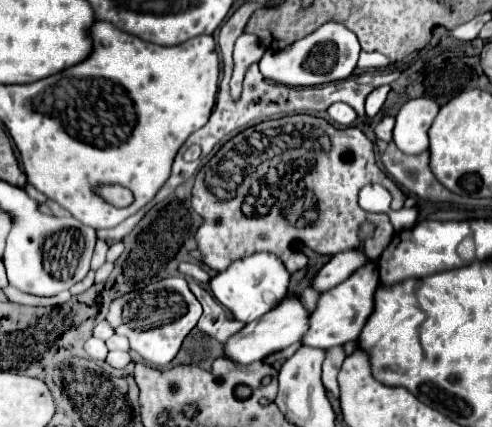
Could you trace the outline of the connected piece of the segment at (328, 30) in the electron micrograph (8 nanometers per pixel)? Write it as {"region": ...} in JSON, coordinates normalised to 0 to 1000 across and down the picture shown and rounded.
{"region":[[[667,49],[663,59],[650,59],[626,87],[598,96],[573,119],[541,115],[537,133],[528,138],[528,171],[545,190],[589,199],[589,204],[654,199],[654,194],[691,190],[691,185],[711,180],[724,157],[728,124],[732,124],[732,101],[724,82],[711,68],[703,68],[695,54]]]}

